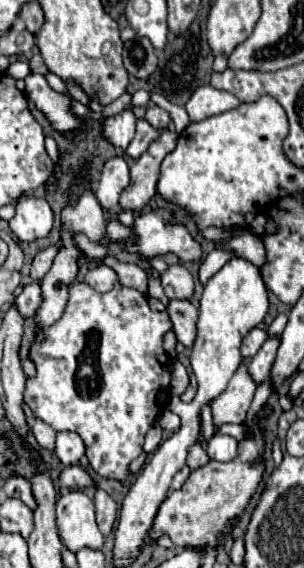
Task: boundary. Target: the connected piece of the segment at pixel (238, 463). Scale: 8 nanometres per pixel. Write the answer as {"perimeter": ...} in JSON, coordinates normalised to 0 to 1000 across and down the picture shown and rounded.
{"perimeter":[[[839,754],[839,771],[806,771],[786,778],[786,799],[773,810],[727,817],[688,813],[628,831],[602,859],[563,866],[523,891],[510,905],[510,919],[490,933],[490,951],[516,954],[523,944],[549,940],[582,965],[635,961],[635,965],[701,965],[727,951],[727,933],[753,915],[793,908],[799,894],[813,891],[826,870],[839,866],[859,835],[865,799],[865,771],[859,757]]]}

